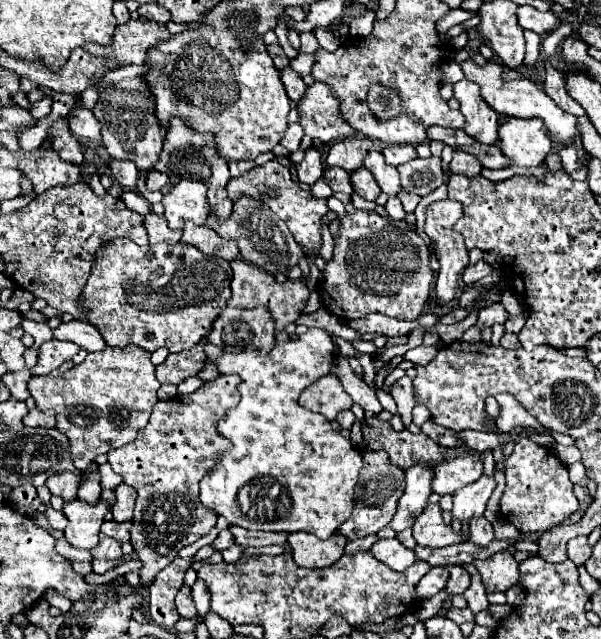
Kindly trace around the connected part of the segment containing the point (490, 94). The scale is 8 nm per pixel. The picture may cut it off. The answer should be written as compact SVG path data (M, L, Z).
M473 58L465 60L461 64L461 70L465 74L467 80L473 80L479 88L481 88L481 98L501 116L513 116L513 118L541 118L549 130L549 136L555 144L573 144L573 140L579 136L577 130L577 118L573 114L563 112L535 82L531 82L529 78L519 78L519 80L503 80L503 66L495 60L485 62L485 66L477 66L473 62Z

